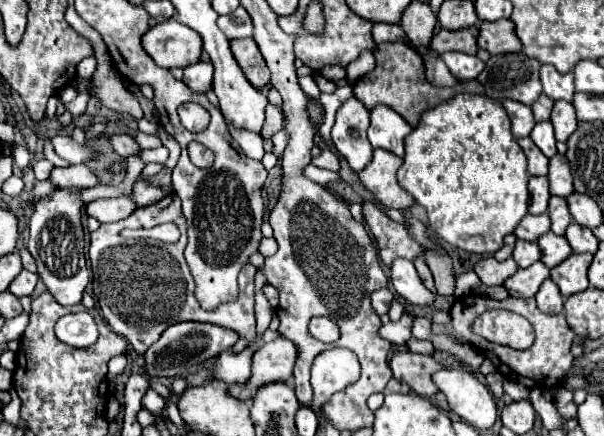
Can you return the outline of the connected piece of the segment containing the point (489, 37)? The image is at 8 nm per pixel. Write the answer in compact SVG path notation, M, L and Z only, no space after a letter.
M499 19L491 23L483 21L479 27L477 45L481 49L487 49L491 55L521 51L521 41L515 35L515 27L511 19Z

